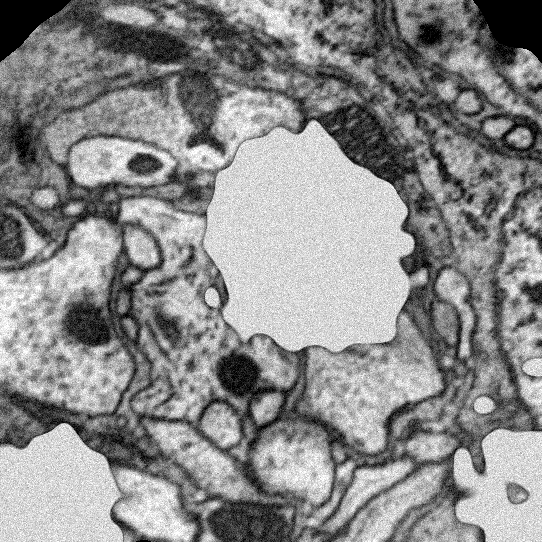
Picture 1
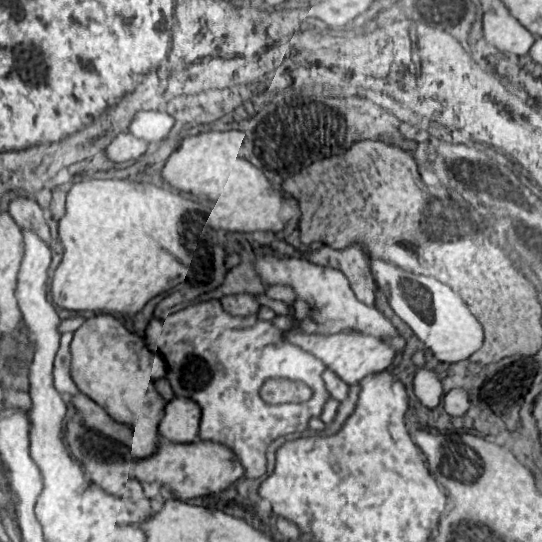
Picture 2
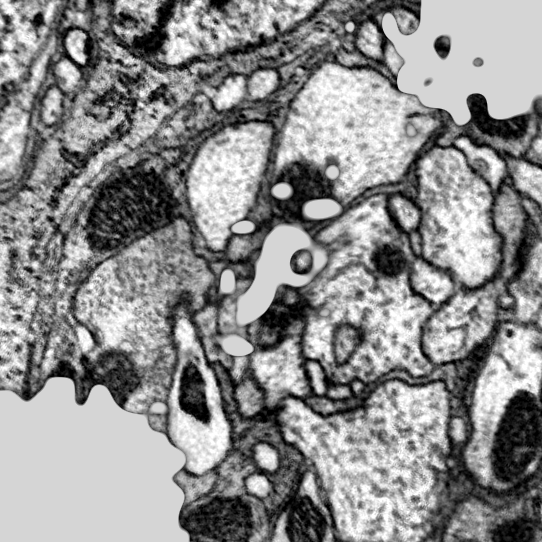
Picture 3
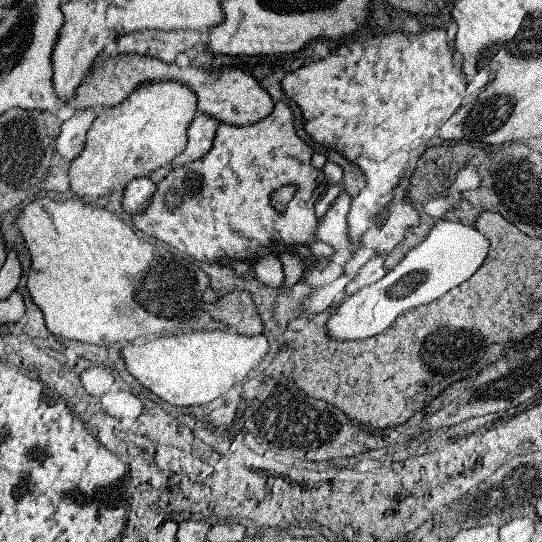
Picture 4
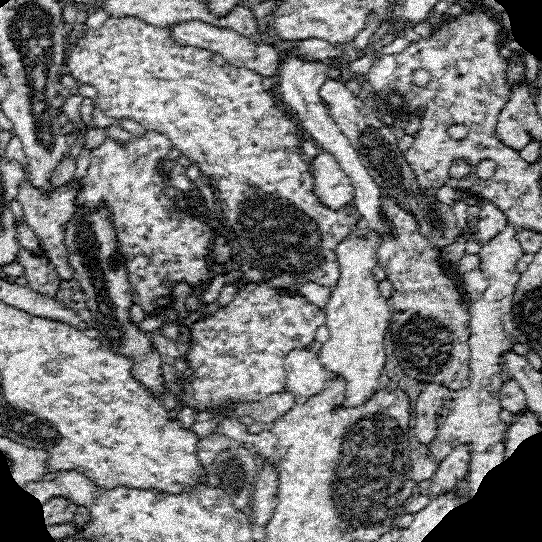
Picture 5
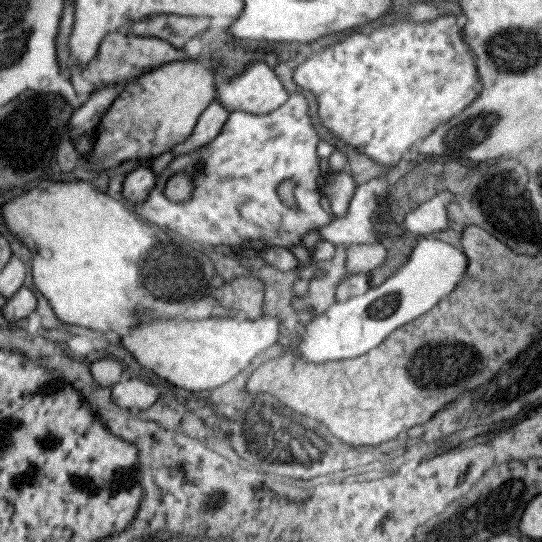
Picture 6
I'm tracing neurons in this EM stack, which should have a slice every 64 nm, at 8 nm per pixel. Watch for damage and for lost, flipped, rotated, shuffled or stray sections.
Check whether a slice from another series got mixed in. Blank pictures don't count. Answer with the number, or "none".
5

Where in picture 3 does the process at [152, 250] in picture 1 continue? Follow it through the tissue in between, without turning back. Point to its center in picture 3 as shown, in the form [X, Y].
[281, 368]

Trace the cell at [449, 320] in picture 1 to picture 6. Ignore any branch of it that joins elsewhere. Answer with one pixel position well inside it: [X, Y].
[107, 372]

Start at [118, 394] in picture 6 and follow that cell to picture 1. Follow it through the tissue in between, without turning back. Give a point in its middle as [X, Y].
[451, 285]

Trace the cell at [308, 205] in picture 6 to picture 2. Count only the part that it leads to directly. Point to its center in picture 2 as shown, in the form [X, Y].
[216, 361]

